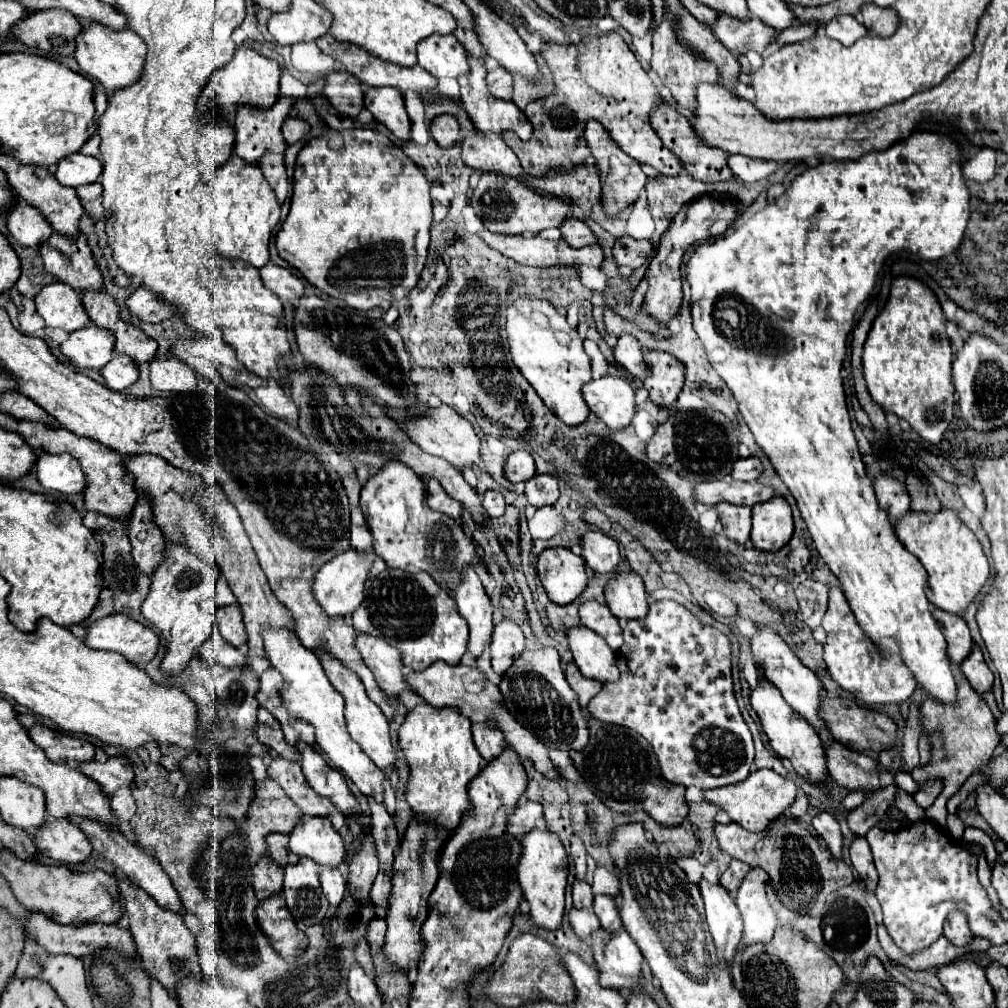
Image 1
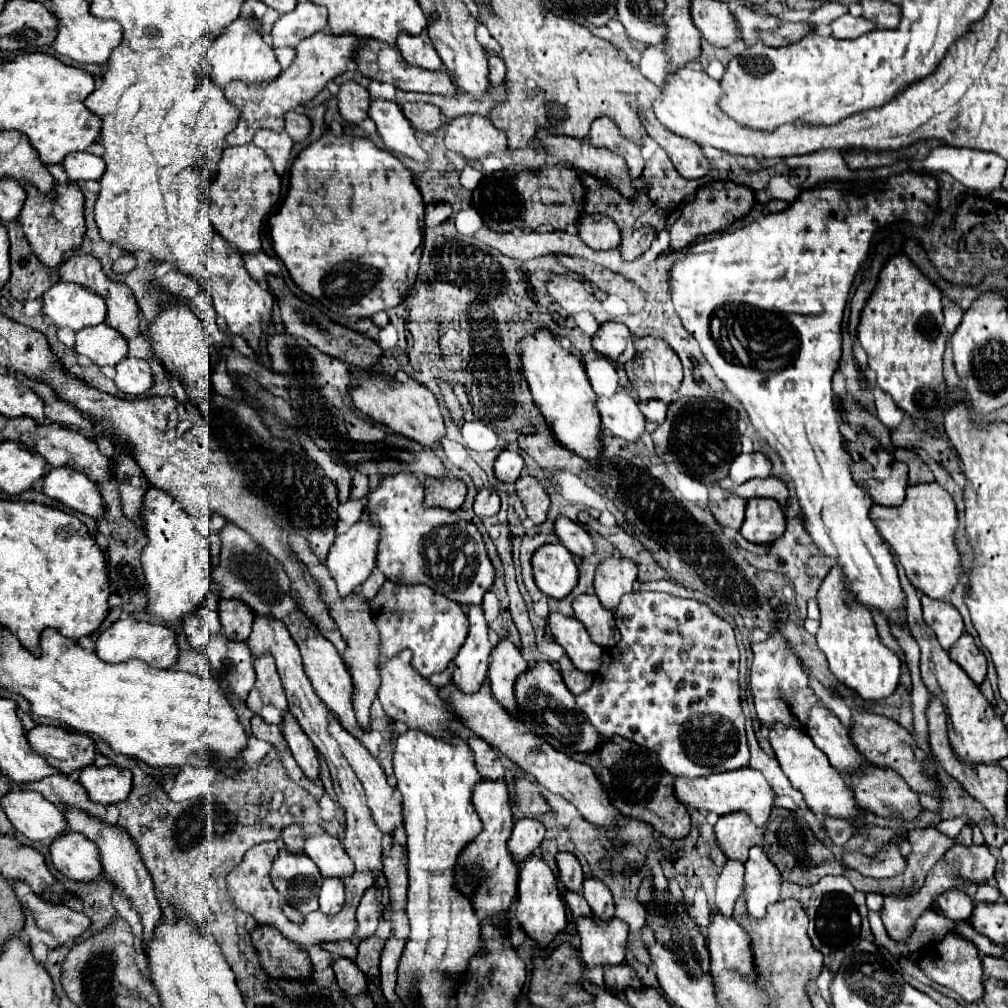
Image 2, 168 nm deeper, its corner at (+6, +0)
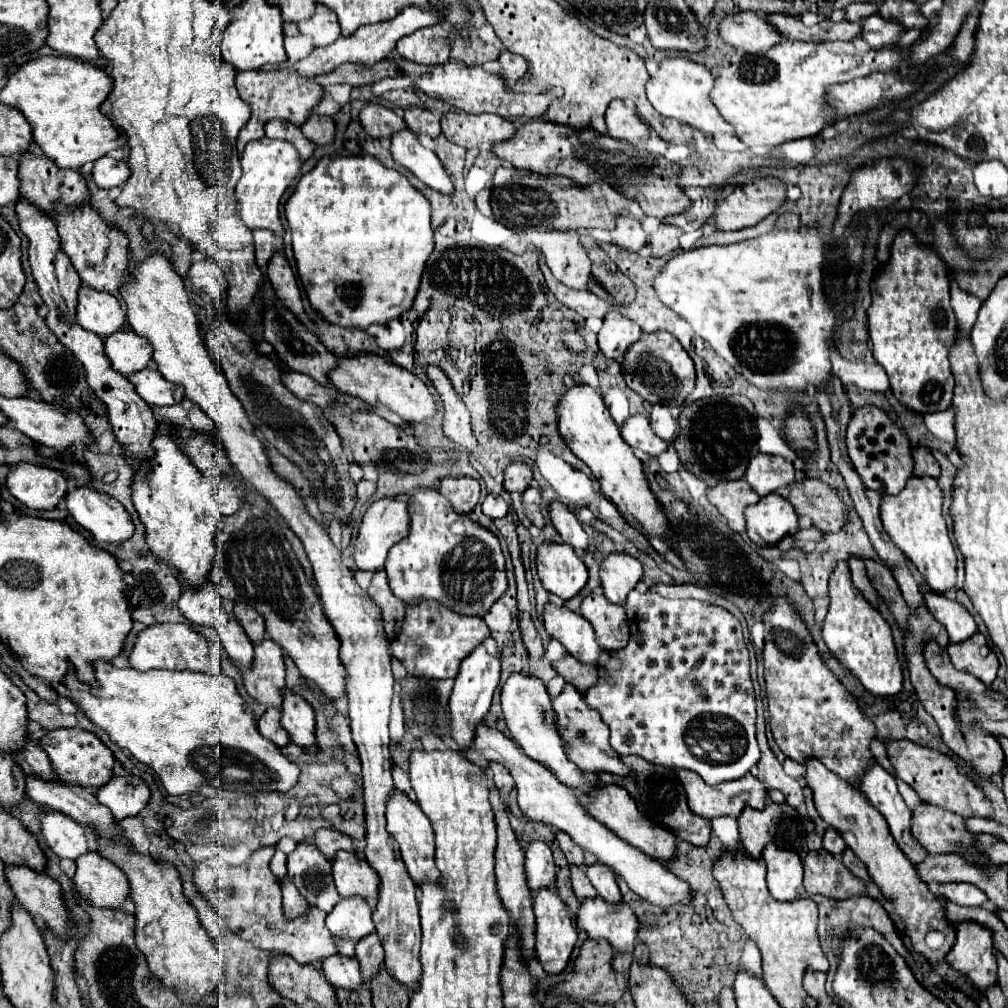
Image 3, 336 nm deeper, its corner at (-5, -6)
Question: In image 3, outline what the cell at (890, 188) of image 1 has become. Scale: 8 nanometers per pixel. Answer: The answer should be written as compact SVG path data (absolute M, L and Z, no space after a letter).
M865 222L859 223L859 227L849 234L847 237L847 255L853 263L853 269L847 273L847 281L845 281L845 297L843 301L839 303L831 303L827 297L825 297L825 291L823 291L823 271L825 271L825 261L823 261L823 239L821 235L809 227L805 231L789 231L789 229L779 229L779 231L769 231L761 237L755 237L755 239L749 239L749 241L741 241L741 243L735 243L735 245L711 245L711 247L699 247L699 249L689 249L689 251L679 251L677 255L673 255L669 259L669 263L657 273L655 277L655 289L661 297L661 301L665 301L665 305L669 305L671 309L675 309L675 313L679 313L691 327L693 331L705 339L711 349L721 357L725 359L737 373L741 373L751 385L759 387L759 389L767 389L767 391L807 391L809 385L813 385L815 389L821 389L825 387L831 379L833 379L833 373L831 373L831 351L837 347L837 337L835 337L835 331L837 327L851 319L853 317L853 299L855 299L855 291L857 291L857 271L859 267L863 265L863 247L865 247L865 239L867 239L867 225Z

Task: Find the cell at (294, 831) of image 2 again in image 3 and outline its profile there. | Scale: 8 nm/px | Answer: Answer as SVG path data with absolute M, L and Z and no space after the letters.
M319 829L315 833L315 837L311 839L311 843L317 845L317 849L329 859L333 859L333 853L337 853L341 849L353 851L351 839L347 835L343 835L343 833L339 833L339 831L331 831L331 829Z

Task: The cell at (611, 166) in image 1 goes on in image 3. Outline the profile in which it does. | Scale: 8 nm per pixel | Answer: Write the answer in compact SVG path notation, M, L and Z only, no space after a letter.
M611 101L605 113L609 137L617 141L625 141L637 149L645 149L649 153L663 153L667 143L637 115L637 111L625 101Z

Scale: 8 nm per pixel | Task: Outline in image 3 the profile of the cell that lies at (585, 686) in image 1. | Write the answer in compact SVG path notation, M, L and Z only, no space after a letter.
M567 655L565 659L553 663L553 667L557 669L557 673L571 685L577 687L577 691L585 693L589 687L593 687L597 683L599 677L599 669L595 665L585 665L581 661L577 661L575 657Z

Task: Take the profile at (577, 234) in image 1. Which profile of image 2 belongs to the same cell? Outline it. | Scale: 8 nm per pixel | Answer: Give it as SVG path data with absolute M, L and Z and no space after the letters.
M582 215L580 225L578 225L578 235L588 247L596 251L616 249L620 243L618 225L606 215Z

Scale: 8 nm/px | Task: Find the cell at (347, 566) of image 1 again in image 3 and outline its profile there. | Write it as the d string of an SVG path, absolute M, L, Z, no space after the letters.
M383 499L383 501L371 503L367 513L363 515L363 521L359 525L359 535L353 545L353 559L357 569L371 571L371 573L383 569L391 545L401 541L401 537L409 533L409 515L405 513L405 505L407 501L401 501L401 499Z

